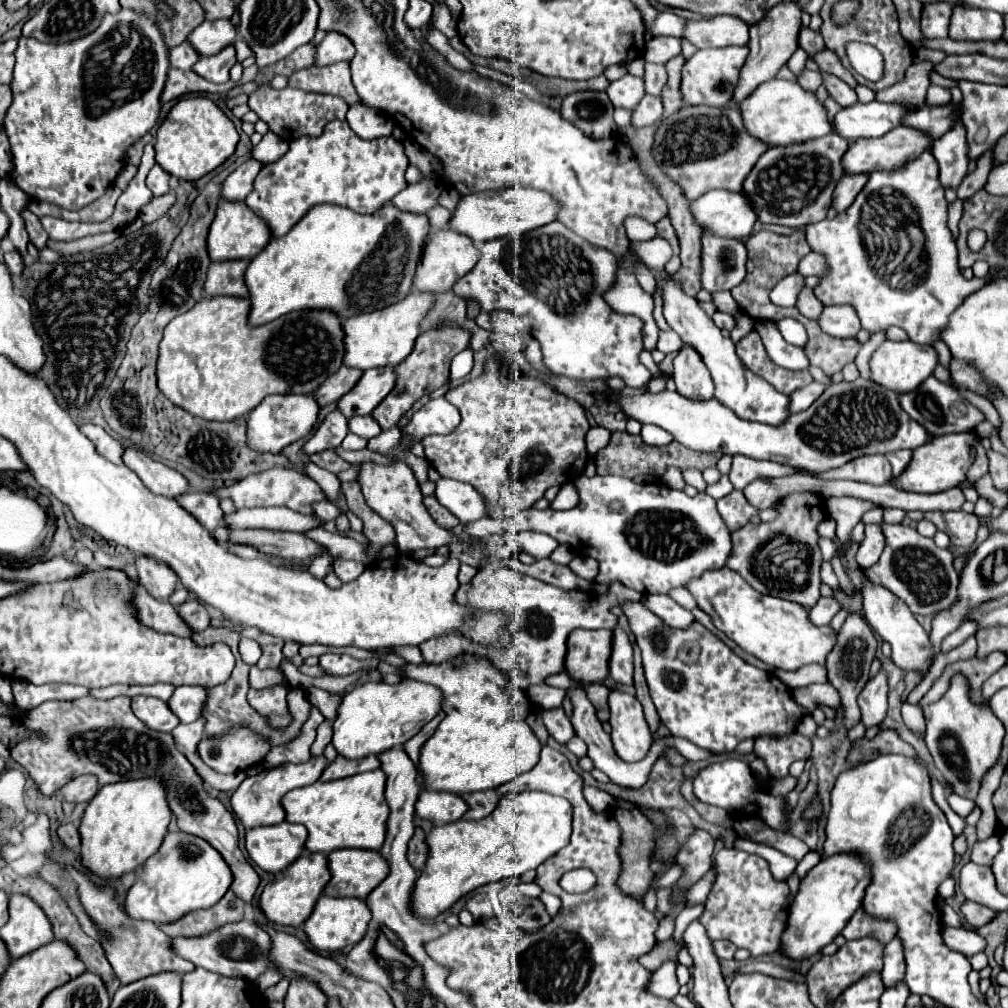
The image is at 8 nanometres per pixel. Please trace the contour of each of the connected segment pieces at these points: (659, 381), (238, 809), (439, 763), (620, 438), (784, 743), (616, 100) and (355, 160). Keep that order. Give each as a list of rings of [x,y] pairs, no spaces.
[[[660,372],[656,378],[652,378],[652,380],[650,380],[650,384],[648,384],[648,392],[655,394],[660,392],[660,390],[664,390],[668,380],[670,380],[670,374],[664,374],[664,372]]]
[[[312,756],[304,764],[282,764],[276,768],[270,768],[266,772],[254,774],[246,778],[234,792],[232,796],[232,810],[244,824],[244,828],[256,828],[256,826],[270,826],[270,824],[280,824],[286,818],[286,812],[282,808],[282,796],[294,788],[308,786],[320,778],[324,768],[328,766],[324,756]]]
[[[462,656],[448,664],[404,664],[398,666],[398,670],[414,680],[422,680],[426,684],[434,684],[444,692],[444,720],[432,734],[432,738],[422,746],[420,750],[420,770],[426,776],[426,790],[444,790],[454,794],[468,794],[478,790],[496,788],[504,782],[510,782],[514,776],[528,772],[538,762],[542,744],[538,742],[536,734],[526,724],[524,716],[516,712],[512,704],[508,704],[508,688],[510,680],[502,670],[496,670],[488,660],[474,658],[474,656]]]
[[[614,432],[608,446],[602,448],[598,454],[596,454],[596,470],[598,474],[606,476],[606,474],[612,474],[612,476],[624,476],[624,478],[634,478],[634,476],[662,476],[664,474],[664,468],[670,464],[670,466],[678,466],[680,470],[686,470],[686,468],[698,468],[698,470],[706,470],[710,466],[716,466],[716,462],[720,460],[722,454],[702,454],[702,452],[694,452],[690,448],[684,448],[682,444],[678,442],[672,442],[664,448],[658,448],[658,446],[646,446],[640,436],[632,436],[628,432]]]
[[[792,732],[792,736],[762,736],[754,744],[754,754],[766,762],[774,778],[788,776],[788,766],[794,760],[808,760],[810,750],[810,740],[800,732]]]
[[[626,74],[624,78],[612,82],[608,88],[606,88],[606,94],[610,98],[610,102],[618,108],[628,108],[628,110],[634,110],[636,104],[642,100],[642,96],[646,94],[644,92],[644,80],[642,78],[636,78],[632,74]]]
[[[334,120],[324,126],[318,138],[300,136],[290,142],[290,150],[276,162],[266,164],[254,190],[244,200],[272,230],[272,236],[284,236],[290,228],[316,204],[340,204],[354,212],[376,212],[384,202],[390,202],[402,188],[406,188],[404,172],[408,158],[402,142],[396,138],[362,140],[350,130],[346,122]]]

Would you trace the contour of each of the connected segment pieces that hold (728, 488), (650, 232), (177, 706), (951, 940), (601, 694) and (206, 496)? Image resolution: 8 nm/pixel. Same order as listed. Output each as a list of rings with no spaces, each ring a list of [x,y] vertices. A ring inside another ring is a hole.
[[[722,476],[716,484],[708,484],[708,486],[706,486],[706,494],[708,494],[708,496],[712,496],[714,500],[724,498],[724,496],[726,496],[726,494],[730,494],[732,490],[734,490],[734,486],[730,484],[728,476]]]
[[[628,218],[624,226],[626,226],[626,232],[628,232],[628,238],[636,240],[636,242],[652,240],[656,236],[656,226],[648,224],[642,218]]]
[[[178,686],[174,696],[168,700],[168,708],[178,716],[180,724],[190,724],[198,720],[202,706],[206,702],[206,688],[202,686]]]
[[[942,928],[942,938],[948,948],[954,948],[956,952],[962,952],[966,956],[972,956],[976,952],[982,952],[986,948],[986,942],[982,936],[978,936],[974,930],[962,930],[962,928]]]
[[[590,684],[590,686],[586,686],[586,692],[588,692],[590,702],[596,706],[596,716],[600,718],[600,722],[606,722],[608,720],[608,694],[610,694],[610,690],[602,684]]]
[[[186,492],[184,496],[176,496],[178,504],[186,508],[198,522],[200,522],[208,531],[214,531],[222,525],[224,513],[220,510],[220,502],[214,494],[210,492]]]

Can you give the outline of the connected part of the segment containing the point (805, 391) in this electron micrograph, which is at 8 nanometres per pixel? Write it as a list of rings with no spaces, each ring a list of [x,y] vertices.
[[[812,382],[806,388],[800,388],[798,392],[790,394],[790,412],[802,412],[808,406],[812,406],[812,402],[826,390],[826,384],[822,382]]]

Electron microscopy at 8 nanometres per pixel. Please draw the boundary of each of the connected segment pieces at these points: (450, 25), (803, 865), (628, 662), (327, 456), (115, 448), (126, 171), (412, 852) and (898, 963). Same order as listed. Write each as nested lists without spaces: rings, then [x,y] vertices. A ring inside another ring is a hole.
[[[440,4],[438,6],[438,10],[434,10],[436,12],[436,20],[434,20],[434,26],[442,32],[442,34],[446,34],[446,38],[454,38],[456,36],[456,22],[450,18],[450,14],[448,14],[448,8],[446,8],[446,4]]]
[[[810,850],[806,856],[798,863],[795,872],[797,873],[799,880],[801,881],[806,873],[816,866],[821,859],[817,850]]]
[[[618,626],[614,628],[614,646],[612,646],[612,658],[610,658],[610,676],[626,686],[632,686],[632,646],[628,640],[628,634],[620,630]]]
[[[326,450],[326,452],[320,452],[320,454],[312,454],[312,456],[310,456],[310,462],[314,462],[316,466],[320,466],[320,468],[324,468],[324,470],[328,470],[328,472],[334,472],[334,474],[350,468],[350,462],[338,458],[338,456],[334,454],[334,450]]]
[[[80,424],[80,432],[90,438],[96,446],[96,450],[106,456],[110,462],[114,464],[122,464],[122,444],[118,440],[114,440],[102,426],[94,426],[94,424]]]
[[[126,164],[124,168],[122,168],[122,172],[116,176],[116,180],[114,180],[114,184],[118,186],[118,188],[126,188],[128,186],[128,182],[134,178],[134,174],[136,174],[136,166],[132,166],[132,164]]]
[[[416,828],[414,836],[410,838],[408,842],[408,854],[406,858],[410,860],[410,866],[420,872],[426,864],[426,858],[428,858],[428,844],[426,844],[426,834],[422,828]]]
[[[898,938],[886,944],[884,948],[884,968],[882,968],[882,980],[884,986],[892,986],[904,978],[906,964],[904,964],[904,952]]]

